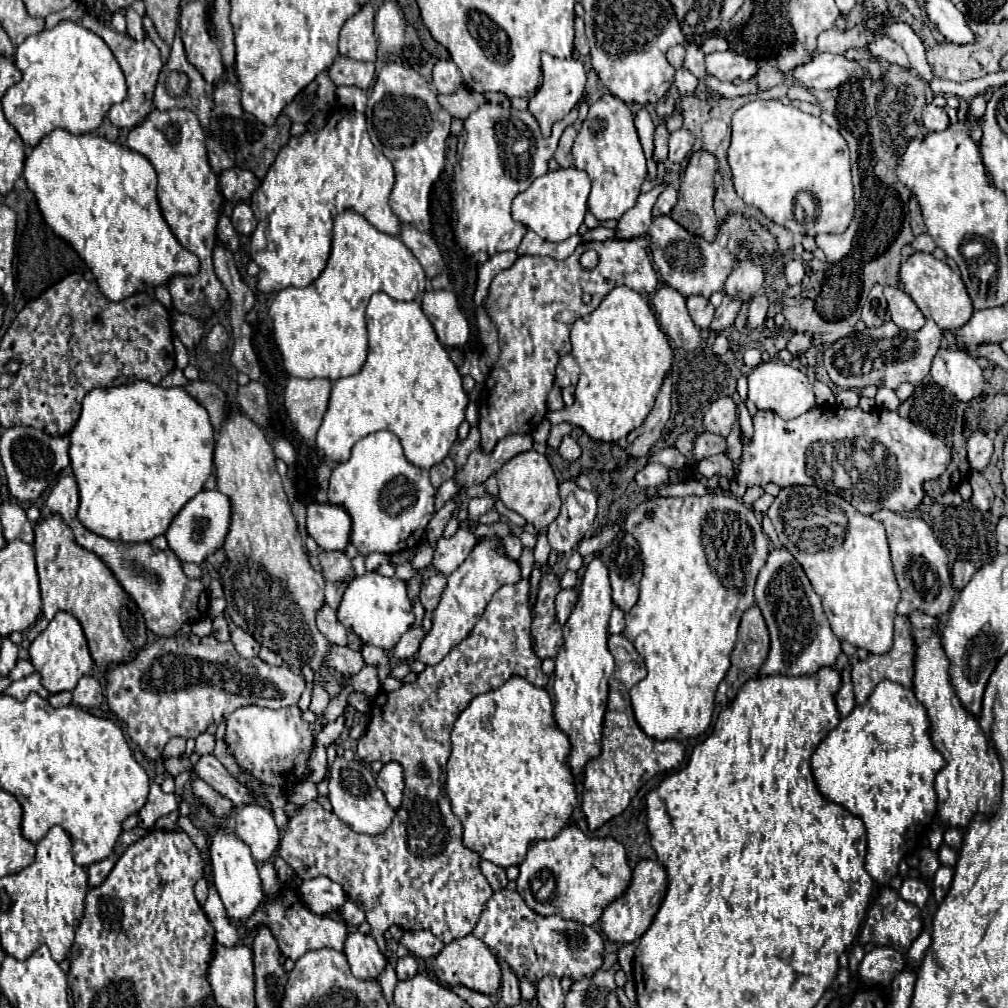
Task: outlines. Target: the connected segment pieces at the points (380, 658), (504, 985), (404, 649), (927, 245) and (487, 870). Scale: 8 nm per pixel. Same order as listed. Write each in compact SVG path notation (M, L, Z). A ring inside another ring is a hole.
M364 645L361 648L361 653L363 653L363 659L365 659L365 665L375 665L377 667L378 678L382 685L389 675L389 671L391 671L389 655L383 649L377 649L377 647L371 647L371 645Z
M495 955L495 959L501 967L501 999L505 1005L517 1005L521 1001L519 979L517 979L515 971L511 971L511 967L507 967L507 963L503 963L503 959L499 959L499 955Z
M421 625L411 627L411 629L399 639L399 643L395 645L393 657L397 657L397 659L411 659L411 657L415 657L415 653L419 651L419 645L421 645L421 641L423 641L423 637L425 637L425 631L423 631Z
M923 233L923 235L915 237L915 241L913 241L913 247L915 247L915 251L933 253L933 249L935 249L935 243L933 243L933 239L931 239L927 233Z
M481 861L481 873L487 877L489 885L495 891L499 891L499 889L503 889L507 885L507 877L505 877L505 869L503 867L497 867L497 865L489 863L489 861Z

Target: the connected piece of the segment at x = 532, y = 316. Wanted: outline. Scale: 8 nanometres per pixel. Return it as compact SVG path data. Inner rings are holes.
M643 237L639 239L609 239L603 243L579 243L575 253L563 261L557 261L553 257L537 257L537 255L523 255L519 257L513 267L501 271L495 275L489 287L489 295L485 299L485 309L491 317L491 321L497 325L499 331L499 345L501 355L497 365L491 369L483 391L479 395L479 431L481 431L481 447L485 453L491 453L499 439L507 437L509 433L531 433L539 421L543 421L547 413L547 395L553 387L555 379L555 365L559 357L567 355L571 351L569 331L575 323L575 319L589 315L599 307L599 303L605 299L605 295L619 285L627 285L635 289L641 295L651 295L657 289L657 273L647 257L647 241ZM589 249L595 249L599 255L599 263L593 269L583 269L579 259ZM591 293L591 303L583 305L581 295Z

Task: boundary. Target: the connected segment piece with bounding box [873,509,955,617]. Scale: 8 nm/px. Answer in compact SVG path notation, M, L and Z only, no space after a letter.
M887 509L877 511L873 517L881 521L887 529L893 569L895 569L895 577L901 589L901 603L897 605L897 613L909 615L913 609L921 609L933 617L947 613L951 607L955 589L951 585L947 553L935 539L931 527L923 519L905 517Z

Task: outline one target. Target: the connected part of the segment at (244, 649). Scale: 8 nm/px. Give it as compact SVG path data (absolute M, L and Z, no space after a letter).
M237 627L231 633L231 641L233 641L235 649L239 651L239 655L243 655L245 659L251 659L251 657L257 657L259 655L259 643L251 635L247 635L243 629Z

